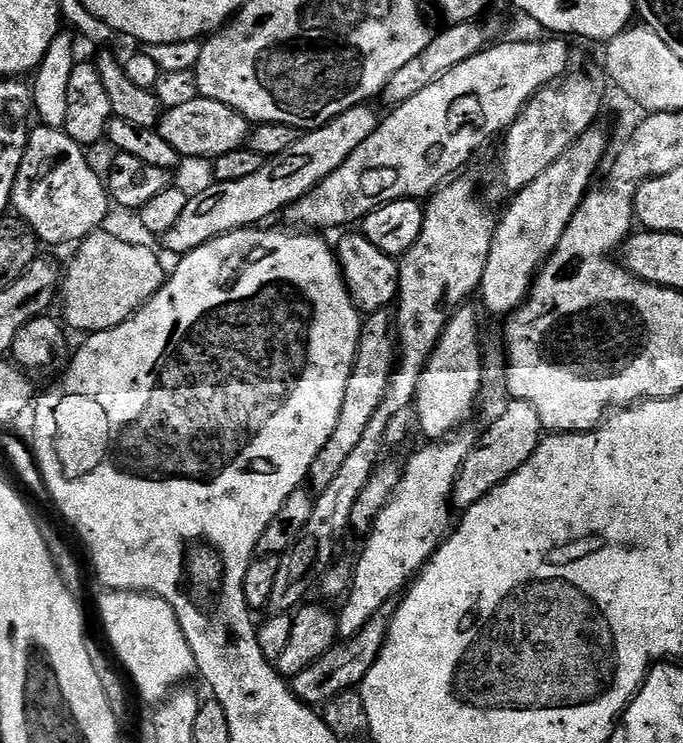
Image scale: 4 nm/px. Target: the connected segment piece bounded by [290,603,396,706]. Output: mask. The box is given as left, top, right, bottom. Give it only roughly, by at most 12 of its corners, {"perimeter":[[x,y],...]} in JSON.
{"perimeter":[[395,603],[291,677],[303,704],[359,689],[386,642]]}

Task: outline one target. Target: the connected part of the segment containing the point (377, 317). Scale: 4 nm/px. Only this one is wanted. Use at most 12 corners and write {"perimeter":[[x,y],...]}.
{"perimeter":[[371,313],[338,426],[308,472],[334,482],[378,410],[397,363],[393,313]]}

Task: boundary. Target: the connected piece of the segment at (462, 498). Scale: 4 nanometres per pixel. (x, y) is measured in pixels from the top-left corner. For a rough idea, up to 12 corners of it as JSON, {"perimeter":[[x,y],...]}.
{"perimeter":[[512,398],[456,479],[466,510],[540,445],[538,410]]}

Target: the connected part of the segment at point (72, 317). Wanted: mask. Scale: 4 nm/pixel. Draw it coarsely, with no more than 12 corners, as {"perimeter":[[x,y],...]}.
{"perimeter":[[91,232],[62,276],[63,323],[126,322],[166,279],[146,245]]}

